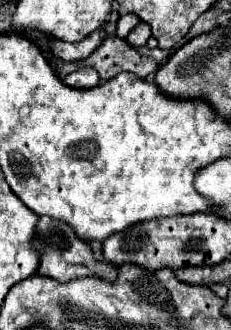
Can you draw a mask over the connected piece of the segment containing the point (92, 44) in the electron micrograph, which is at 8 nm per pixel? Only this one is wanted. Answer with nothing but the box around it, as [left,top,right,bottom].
[49,31,103,61]

